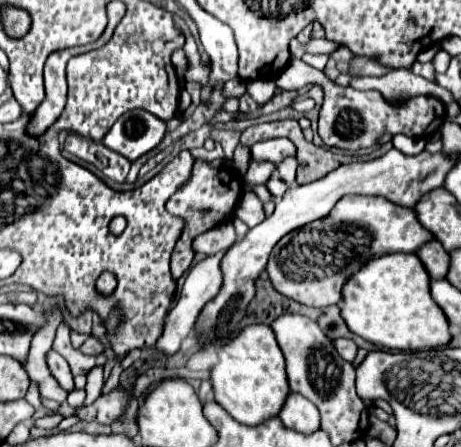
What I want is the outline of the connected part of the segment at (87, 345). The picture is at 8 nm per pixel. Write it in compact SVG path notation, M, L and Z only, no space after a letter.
M89 337L89 339L83 343L81 351L87 353L87 355L99 355L99 353L105 351L105 343L99 341L99 339L95 339L95 337Z

